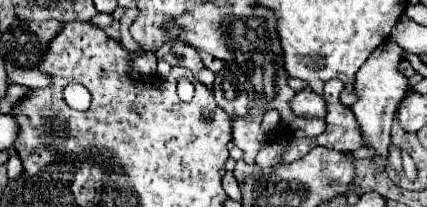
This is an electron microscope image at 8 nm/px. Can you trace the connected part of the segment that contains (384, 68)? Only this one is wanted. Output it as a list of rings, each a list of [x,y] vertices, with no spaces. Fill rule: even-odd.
[[[384,41],[382,45],[378,45],[374,55],[370,55],[368,61],[356,73],[354,89],[356,89],[358,101],[350,107],[350,111],[354,113],[358,127],[362,131],[364,147],[374,149],[374,157],[370,159],[370,167],[376,169],[376,171],[386,169],[390,165],[390,161],[388,161],[390,127],[392,127],[392,121],[394,121],[396,107],[406,97],[406,89],[408,89],[408,79],[398,71],[398,65],[402,61],[400,55],[402,55],[402,49],[394,41]]]

